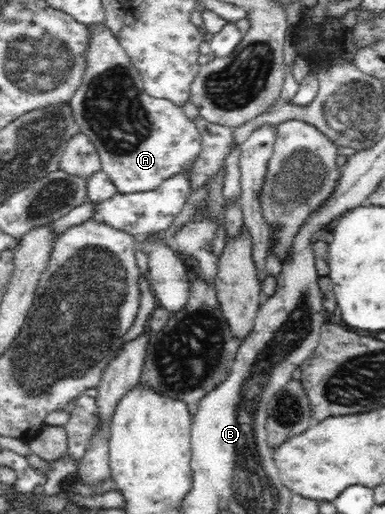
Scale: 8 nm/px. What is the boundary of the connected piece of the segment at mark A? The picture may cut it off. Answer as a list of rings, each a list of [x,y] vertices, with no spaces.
[[[96,26],[91,30],[89,47],[87,48],[85,55],[87,59],[85,73],[83,74],[81,85],[71,98],[70,110],[72,111],[72,118],[74,118],[74,122],[76,125],[78,125],[80,132],[85,134],[90,139],[90,142],[92,142],[92,144],[96,147],[96,150],[99,152],[99,157],[101,158],[101,167],[103,168],[103,171],[110,177],[110,180],[112,180],[113,184],[116,185],[118,193],[142,193],[149,190],[154,190],[155,188],[158,188],[158,186],[160,186],[160,184],[162,184],[166,178],[170,178],[174,176],[174,174],[179,174],[182,172],[184,166],[187,166],[190,164],[190,162],[195,160],[201,151],[201,134],[196,126],[195,121],[186,117],[183,107],[176,106],[172,101],[157,99],[146,94],[145,88],[143,87],[143,80],[141,79],[138,69],[132,64],[128,53],[124,50],[124,48],[122,48],[120,41],[116,36],[114,36],[114,33],[112,33],[108,26]]]

